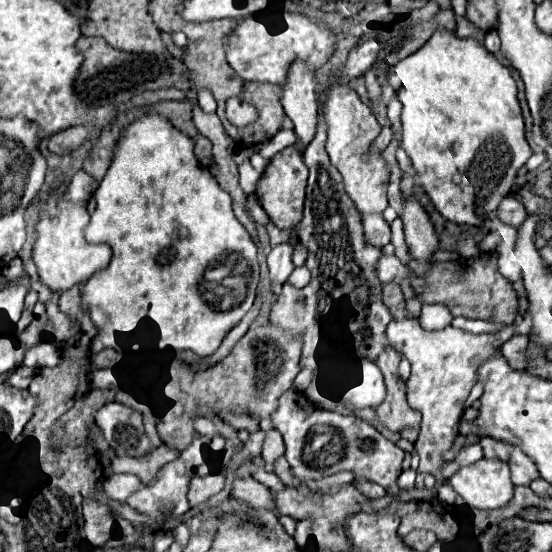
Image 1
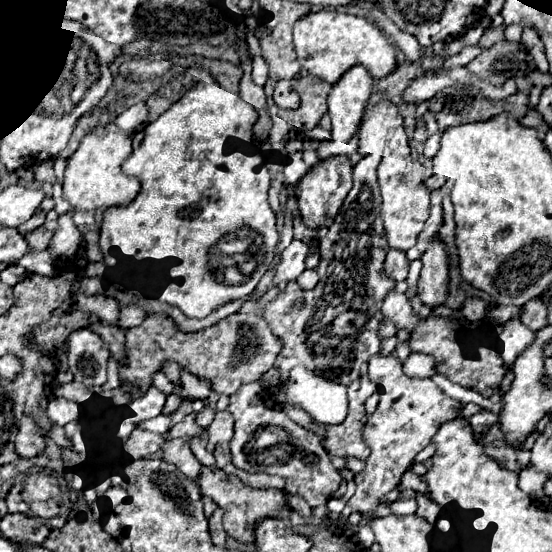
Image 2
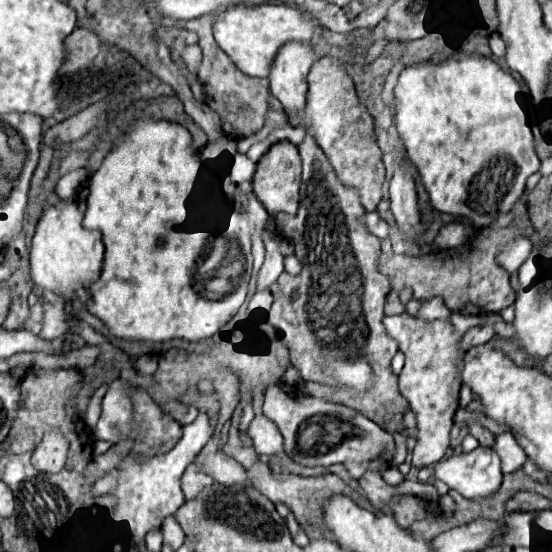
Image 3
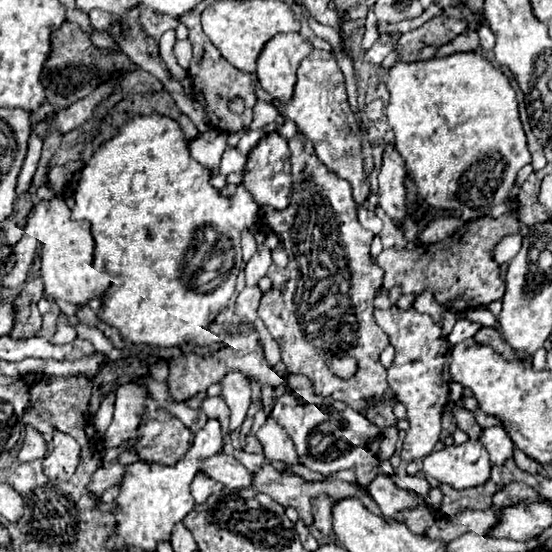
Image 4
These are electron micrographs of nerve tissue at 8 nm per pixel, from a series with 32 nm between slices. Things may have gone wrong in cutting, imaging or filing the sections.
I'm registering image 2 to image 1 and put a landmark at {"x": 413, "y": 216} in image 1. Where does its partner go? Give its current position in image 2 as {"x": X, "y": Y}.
{"x": 435, "y": 264}

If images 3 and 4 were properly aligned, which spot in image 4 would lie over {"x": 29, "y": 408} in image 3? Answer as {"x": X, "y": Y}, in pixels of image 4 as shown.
{"x": 39, "y": 414}

